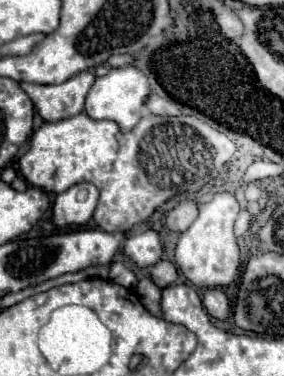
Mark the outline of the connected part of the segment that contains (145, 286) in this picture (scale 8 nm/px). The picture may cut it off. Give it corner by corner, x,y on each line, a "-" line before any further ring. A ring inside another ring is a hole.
142,278
138,282
138,296
140,296
140,300
146,304
146,308
150,312
154,312
156,316
162,316
160,304
158,304
160,302
160,288
150,278

